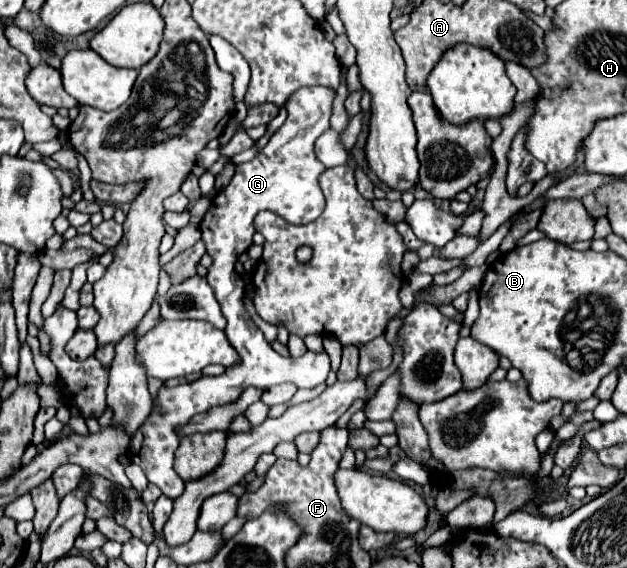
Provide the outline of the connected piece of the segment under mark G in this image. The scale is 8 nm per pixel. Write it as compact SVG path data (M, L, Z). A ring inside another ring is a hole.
M309 86L293 92L293 96L289 96L289 100L285 102L287 120L283 122L283 126L271 136L269 144L251 162L237 164L231 184L215 196L211 208L207 210L199 226L207 246L207 254L213 258L213 264L207 272L207 280L227 320L227 340L237 350L241 360L215 378L201 376L193 384L181 384L175 388L161 386L157 396L159 412L153 412L131 438L131 460L139 464L147 480L159 486L161 492L169 498L179 498L185 488L185 482L173 470L173 452L179 446L175 428L179 424L187 424L195 414L203 414L215 406L237 402L241 392L249 386L267 390L283 382L293 382L299 388L315 388L327 380L327 352L307 352L301 358L283 358L265 342L263 332L251 322L243 308L241 298L245 290L241 276L235 272L235 262L237 256L251 246L251 236L255 234L253 218L259 210L273 210L289 224L309 224L321 216L325 208L325 198L319 188L319 176L325 172L325 166L317 160L313 148L315 140L331 128L329 118L333 114L335 94L337 92L333 88L325 86Z

